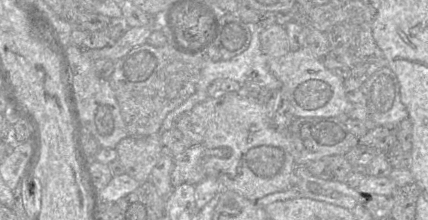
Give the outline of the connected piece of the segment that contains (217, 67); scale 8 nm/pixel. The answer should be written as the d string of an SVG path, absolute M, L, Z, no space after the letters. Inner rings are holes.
M253 28L251 43L249 44L247 49L239 55L229 60L220 61L211 61L210 59L203 56L200 78L197 83L195 92L190 97L188 97L180 106L175 108L166 116L166 119L164 120L163 125L159 131L159 135L175 127L177 119L182 114L190 113L194 106L209 98L208 89L210 85L217 79L232 79L242 85L248 77L257 77L258 80L261 82L261 86L265 87L265 89L269 91L280 90L282 88L282 83L274 76L274 74L269 69L268 56L264 53L261 46L260 30L256 28Z

